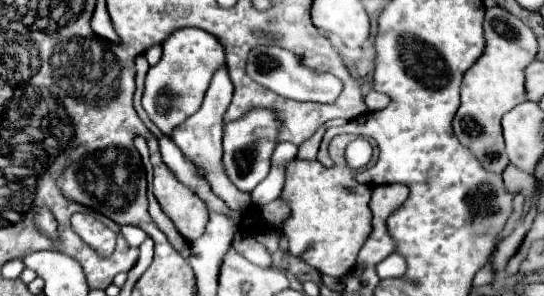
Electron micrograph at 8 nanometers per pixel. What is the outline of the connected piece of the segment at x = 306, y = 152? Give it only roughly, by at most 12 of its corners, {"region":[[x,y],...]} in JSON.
{"region":[[334,120],[322,125],[310,139],[298,147],[300,159],[316,159],[318,145]]}

